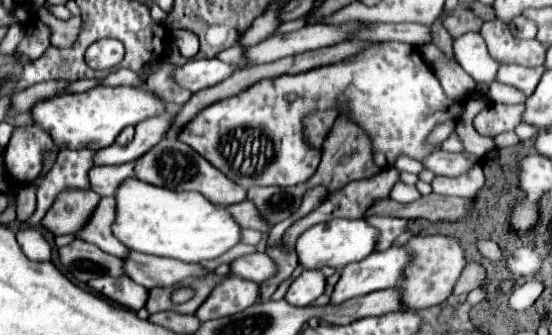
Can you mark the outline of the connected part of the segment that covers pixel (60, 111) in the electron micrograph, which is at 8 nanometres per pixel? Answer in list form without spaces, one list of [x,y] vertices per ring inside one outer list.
[[[95,87],[85,93],[63,93],[41,101],[31,109],[33,123],[47,131],[59,149],[103,149],[109,147],[115,137],[127,125],[137,125],[139,121],[161,115],[165,103],[147,89],[135,87]]]

